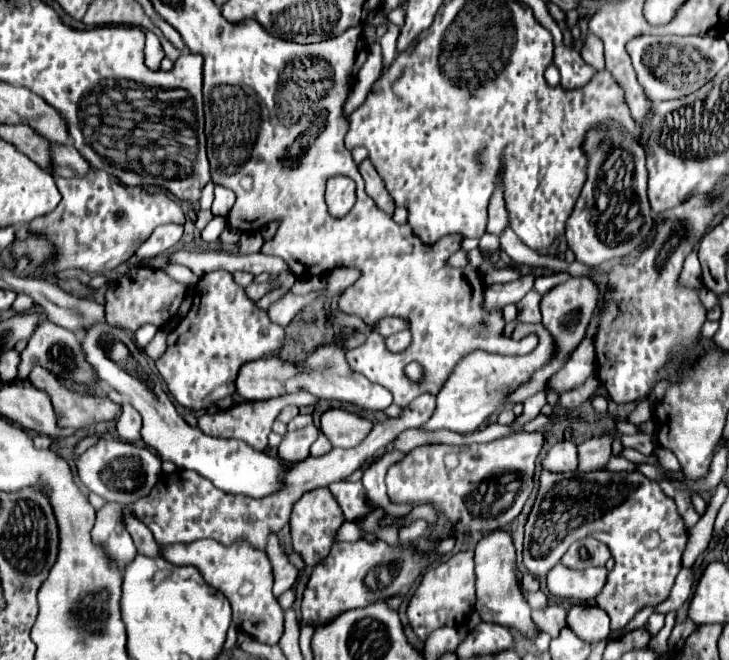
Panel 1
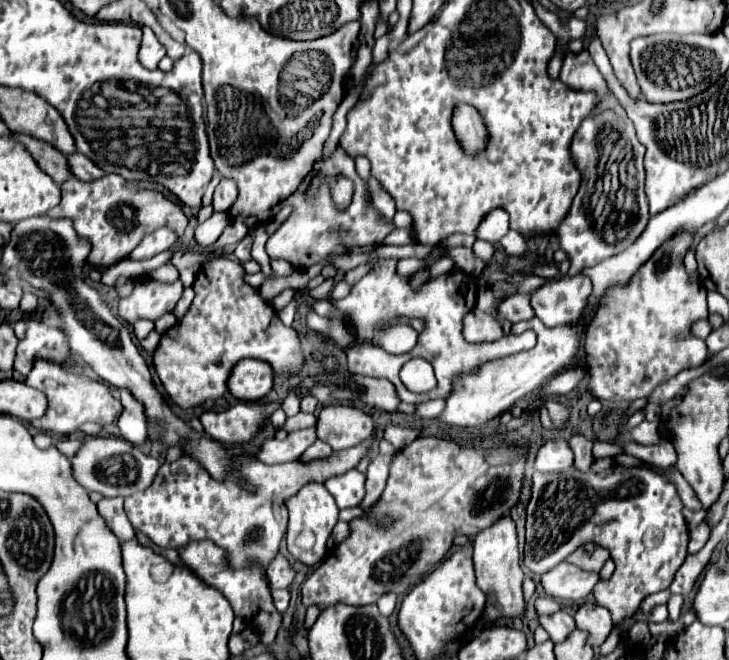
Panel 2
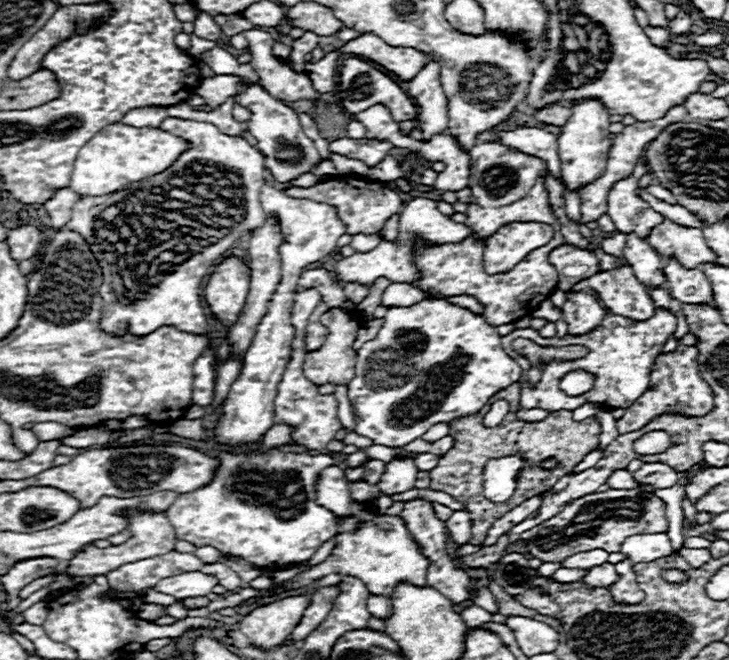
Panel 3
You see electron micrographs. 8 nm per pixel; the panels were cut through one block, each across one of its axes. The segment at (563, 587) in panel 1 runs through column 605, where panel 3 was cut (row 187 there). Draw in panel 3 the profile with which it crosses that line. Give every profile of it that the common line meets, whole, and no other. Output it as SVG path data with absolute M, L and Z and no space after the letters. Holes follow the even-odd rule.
M598 100L590 102L580 102L578 106L572 106L572 118L562 126L562 134L558 136L558 146L560 146L560 170L566 186L574 192L580 192L584 186L596 182L608 162L608 152L612 148L612 134L608 132L610 120L606 110L600 106Z

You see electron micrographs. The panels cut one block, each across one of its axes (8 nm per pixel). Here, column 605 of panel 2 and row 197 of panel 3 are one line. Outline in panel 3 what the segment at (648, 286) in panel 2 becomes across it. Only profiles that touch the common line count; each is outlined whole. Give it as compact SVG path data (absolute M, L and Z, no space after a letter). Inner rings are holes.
M328 178L318 186L312 188L290 188L286 190L286 194L294 196L294 198L308 198L308 200L318 200L318 202L326 202L330 206L334 206L342 218L342 222L346 224L346 232L348 234L374 234L378 232L384 222L396 214L402 206L400 194L390 190L384 182L376 182L376 180L362 180L362 178Z

